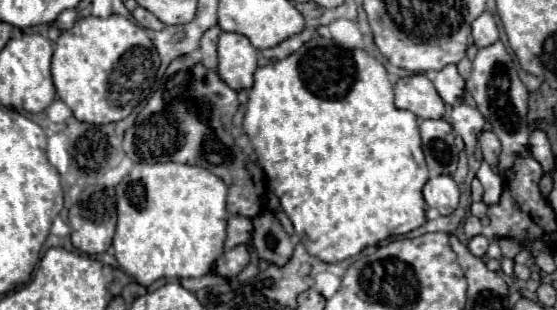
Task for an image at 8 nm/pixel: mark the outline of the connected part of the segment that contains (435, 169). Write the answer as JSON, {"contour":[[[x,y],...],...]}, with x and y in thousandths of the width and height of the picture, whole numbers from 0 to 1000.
{"contour":[[[772,384],[754,397],[758,435],[758,487],[765,500],[765,526],[779,565],[811,565],[822,532],[822,474],[815,468],[815,423],[801,384]]]}

